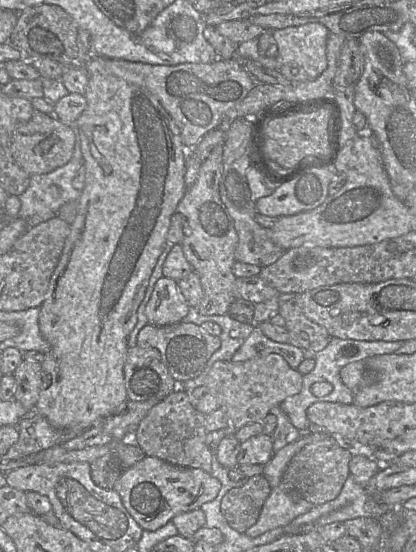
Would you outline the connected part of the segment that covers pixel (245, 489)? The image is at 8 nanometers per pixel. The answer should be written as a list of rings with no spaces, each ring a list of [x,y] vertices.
[[[262,474],[246,478],[242,486],[230,489],[220,503],[221,513],[228,525],[245,533],[258,520],[269,493],[269,483]]]

